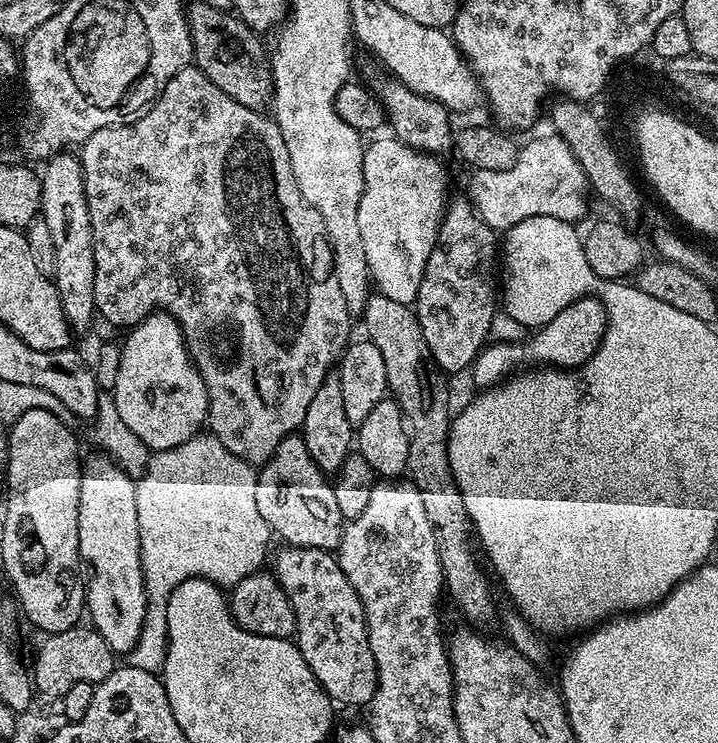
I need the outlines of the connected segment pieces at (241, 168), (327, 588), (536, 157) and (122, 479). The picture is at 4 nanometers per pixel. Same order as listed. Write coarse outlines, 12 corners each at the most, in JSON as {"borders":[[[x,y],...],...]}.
{"borders":[[[178,70],[78,152],[99,319],[262,466],[350,343],[275,119]],[[281,547],[294,643],[337,705],[371,705],[364,607],[340,561]],[[562,137],[475,170],[467,199],[507,230],[535,215],[579,222],[590,185]],[[83,461],[78,550],[86,616],[112,652],[149,606],[136,480]]]}

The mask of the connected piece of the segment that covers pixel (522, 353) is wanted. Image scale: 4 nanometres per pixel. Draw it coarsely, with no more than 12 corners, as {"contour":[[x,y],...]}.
{"contour":[[584,296],[521,343],[489,343],[470,369],[495,386],[521,366],[579,368],[598,350],[604,304]]}

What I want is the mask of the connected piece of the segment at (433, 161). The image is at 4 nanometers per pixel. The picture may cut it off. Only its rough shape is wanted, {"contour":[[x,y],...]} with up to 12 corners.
{"contour":[[364,150],[358,230],[375,291],[415,305],[450,199],[443,159]]}

